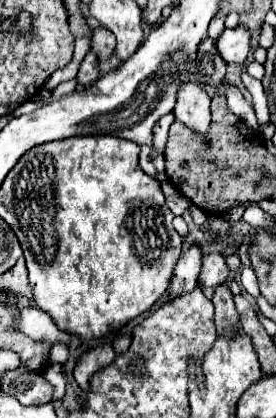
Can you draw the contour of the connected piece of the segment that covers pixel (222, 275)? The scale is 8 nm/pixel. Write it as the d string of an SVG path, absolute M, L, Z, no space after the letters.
M209 253L203 257L203 269L199 275L199 287L217 287L229 277L229 265L225 261L225 255L221 253Z

